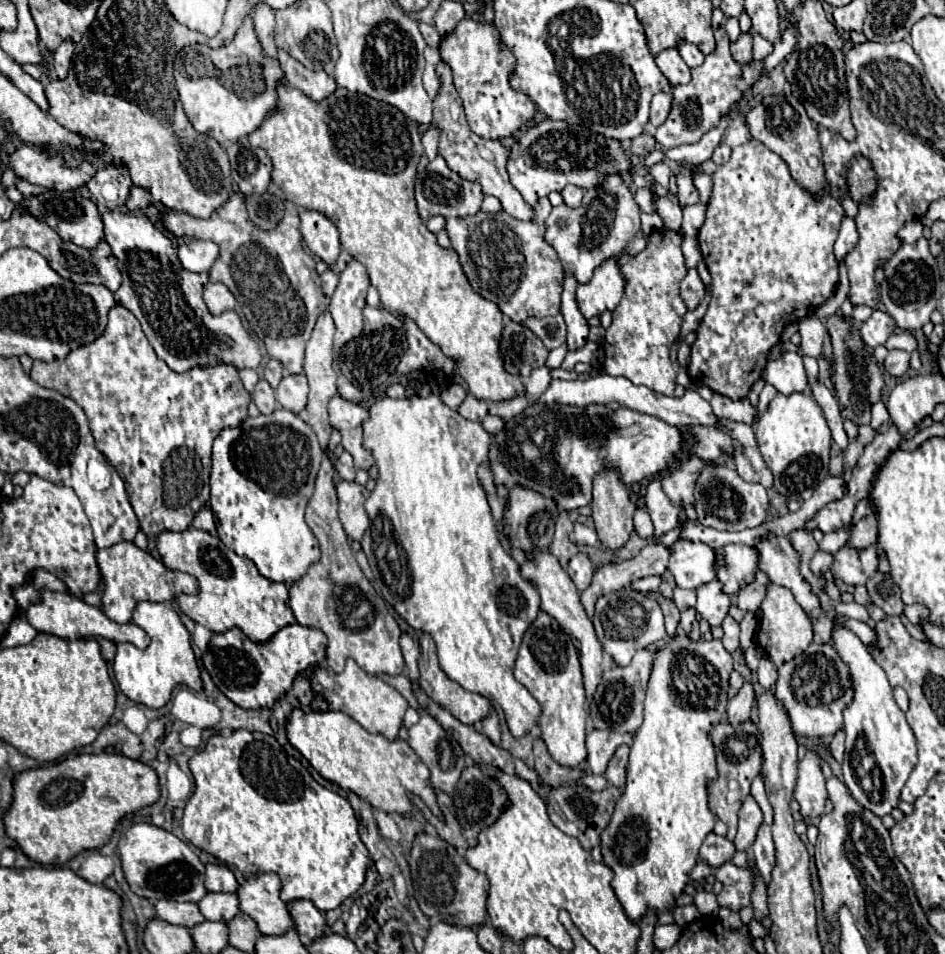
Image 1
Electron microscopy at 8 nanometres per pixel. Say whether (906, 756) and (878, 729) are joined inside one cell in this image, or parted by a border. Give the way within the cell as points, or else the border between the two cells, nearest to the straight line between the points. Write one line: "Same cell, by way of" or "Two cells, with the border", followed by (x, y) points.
Same cell, by way of (895, 741)

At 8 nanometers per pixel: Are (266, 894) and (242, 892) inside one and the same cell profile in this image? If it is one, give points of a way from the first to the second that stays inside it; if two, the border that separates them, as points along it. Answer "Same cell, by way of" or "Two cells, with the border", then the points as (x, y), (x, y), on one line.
Same cell, by way of (257, 894)

